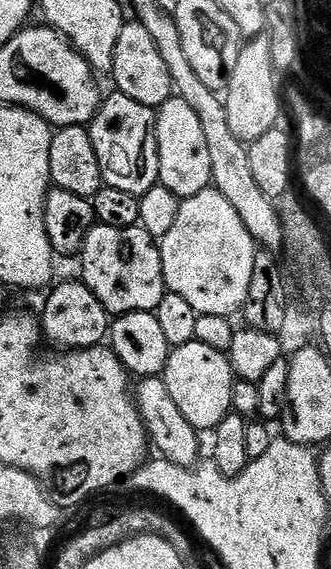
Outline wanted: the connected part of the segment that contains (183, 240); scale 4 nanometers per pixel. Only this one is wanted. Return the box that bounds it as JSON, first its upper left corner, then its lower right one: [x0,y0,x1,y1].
[160,187,256,318]

